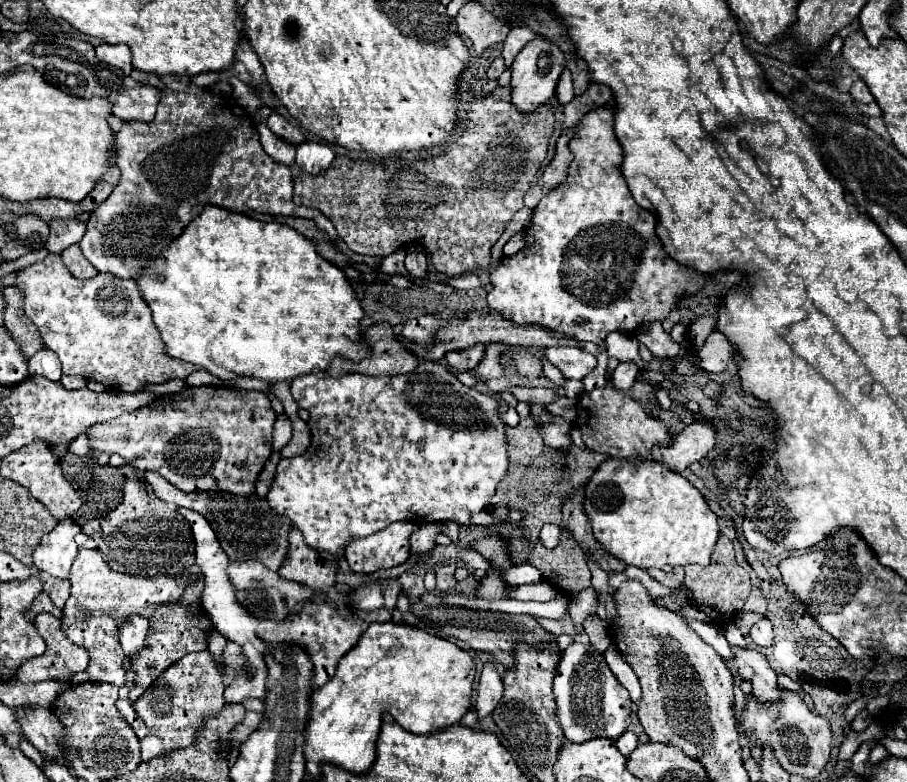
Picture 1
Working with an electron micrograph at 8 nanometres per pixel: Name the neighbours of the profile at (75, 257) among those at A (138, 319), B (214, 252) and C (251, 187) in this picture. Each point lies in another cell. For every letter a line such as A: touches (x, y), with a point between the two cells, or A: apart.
A: touches (73, 274)
B: apart
C: touches (87, 259)

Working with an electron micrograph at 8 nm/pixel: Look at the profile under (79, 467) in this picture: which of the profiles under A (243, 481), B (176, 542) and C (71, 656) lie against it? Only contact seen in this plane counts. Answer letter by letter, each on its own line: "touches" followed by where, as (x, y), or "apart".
A: touches (134, 467)
B: touches (121, 499)
C: apart

